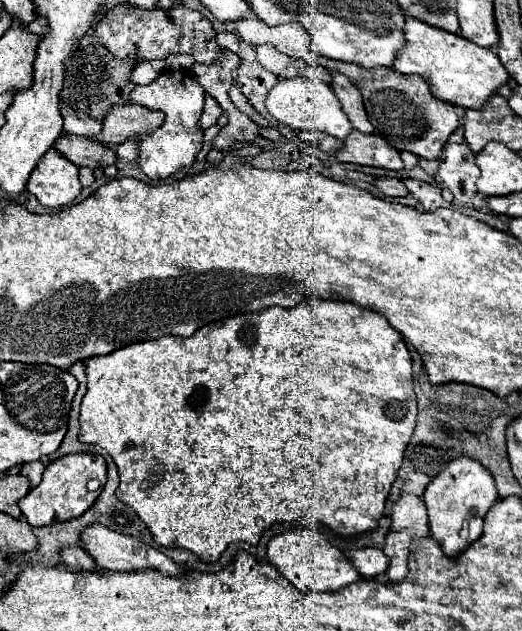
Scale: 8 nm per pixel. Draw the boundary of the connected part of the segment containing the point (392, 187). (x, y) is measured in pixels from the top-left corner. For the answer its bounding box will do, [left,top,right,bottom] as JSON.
[375,176,407,196]

